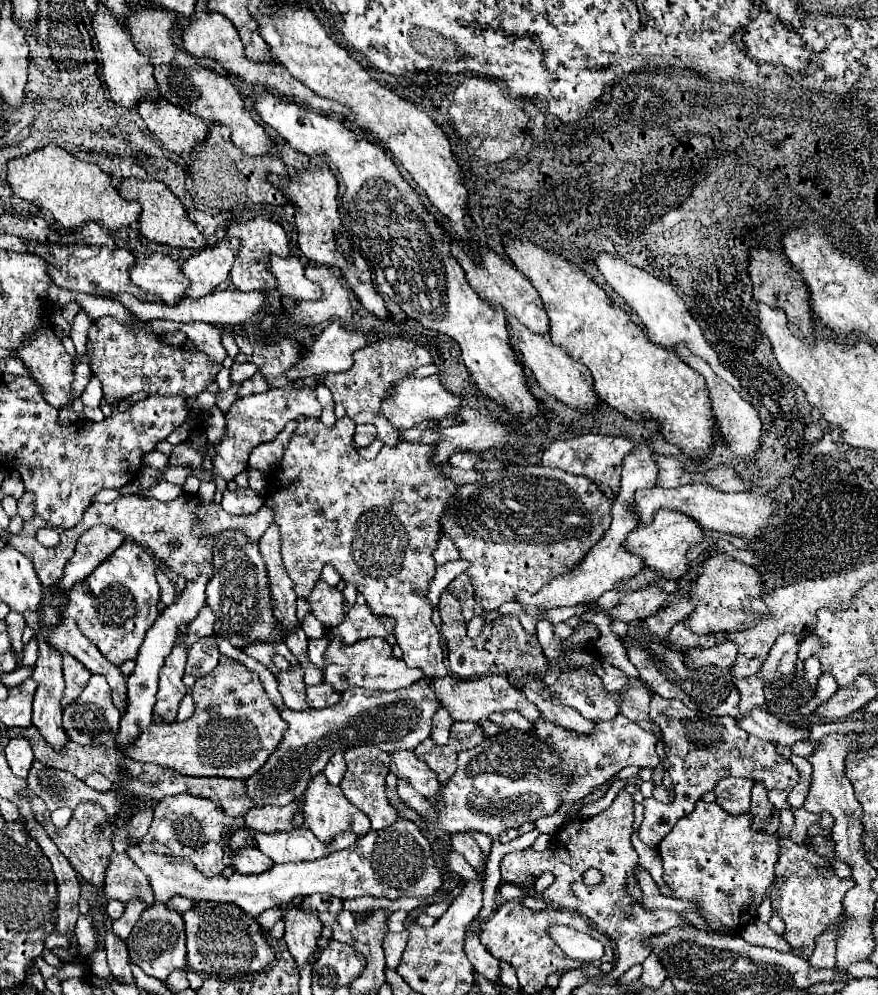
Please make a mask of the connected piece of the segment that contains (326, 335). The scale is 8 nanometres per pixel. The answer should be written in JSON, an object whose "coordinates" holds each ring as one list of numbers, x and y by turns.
{"coordinates":[[332,321,314,345,304,355,302,363,294,365,286,375,290,381,304,377,322,377,324,373,348,371,354,365,352,353,366,347,366,333,346,329,340,321]]}

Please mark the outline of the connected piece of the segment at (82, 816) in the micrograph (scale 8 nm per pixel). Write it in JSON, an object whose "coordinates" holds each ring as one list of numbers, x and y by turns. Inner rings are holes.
{"coordinates":[[26,791,24,795,30,797,30,803,32,803,32,811,38,819,38,823,42,823,42,827,46,829,46,833,52,837,52,841,58,845,58,849,64,853,64,857,70,861,70,865,76,869,76,873,80,877,84,877,90,885,94,885,96,889,104,891,104,875,106,875,106,869,110,865,110,855,114,851,112,847,112,825,104,813,104,809,96,803,80,803,76,809,74,809,74,815,70,819,70,823,64,827,64,829,56,829,52,823,50,823,50,815,48,815,48,809,46,805,42,803,40,797,36,797,32,791]]}

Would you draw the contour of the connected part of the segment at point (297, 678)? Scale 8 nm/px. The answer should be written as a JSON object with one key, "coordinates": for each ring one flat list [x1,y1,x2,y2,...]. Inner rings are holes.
{"coordinates":[[294,665,294,667,290,667,290,671,280,673,276,677,278,679,278,691,282,693,286,707,290,707,294,711,310,709,310,707,304,707,306,705,306,683,302,681,302,675,304,673,302,673,300,665]]}

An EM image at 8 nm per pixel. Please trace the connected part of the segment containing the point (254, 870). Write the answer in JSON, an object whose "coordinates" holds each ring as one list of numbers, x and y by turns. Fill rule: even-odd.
{"coordinates":[[244,847,232,857,232,867,244,875,258,875,268,871,274,865,270,857,266,857,258,847]]}

